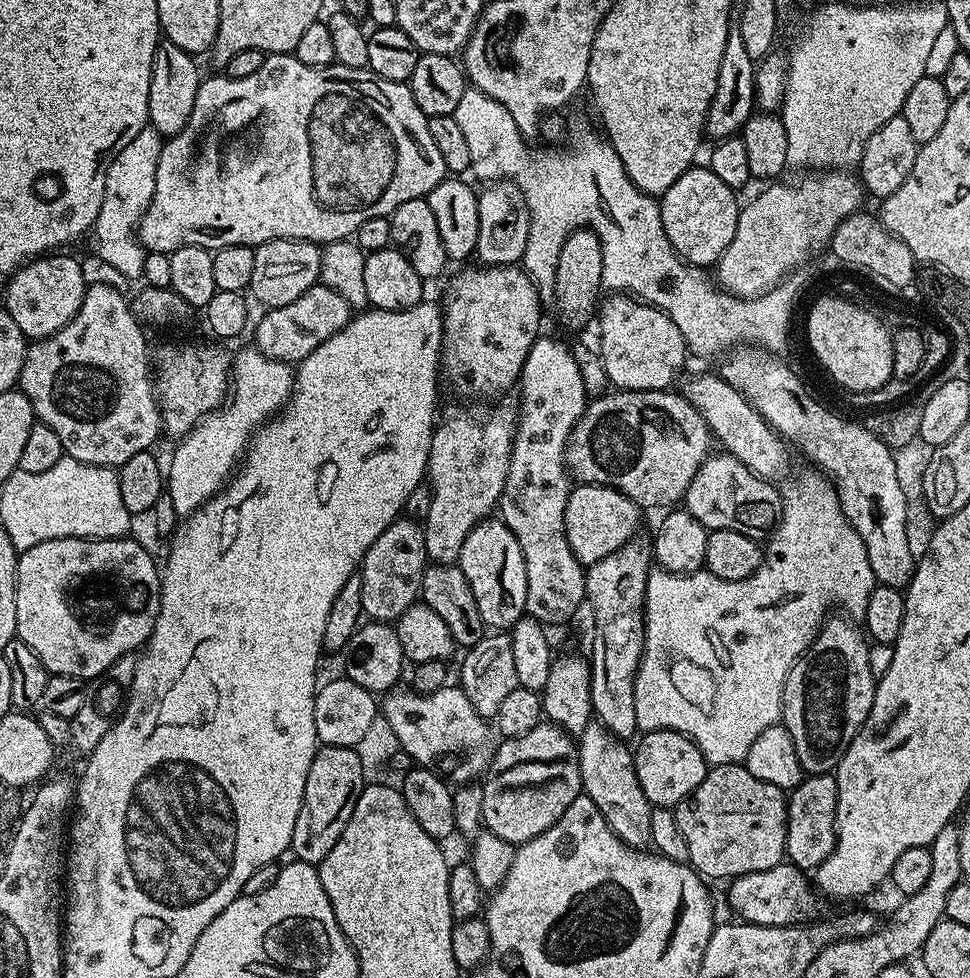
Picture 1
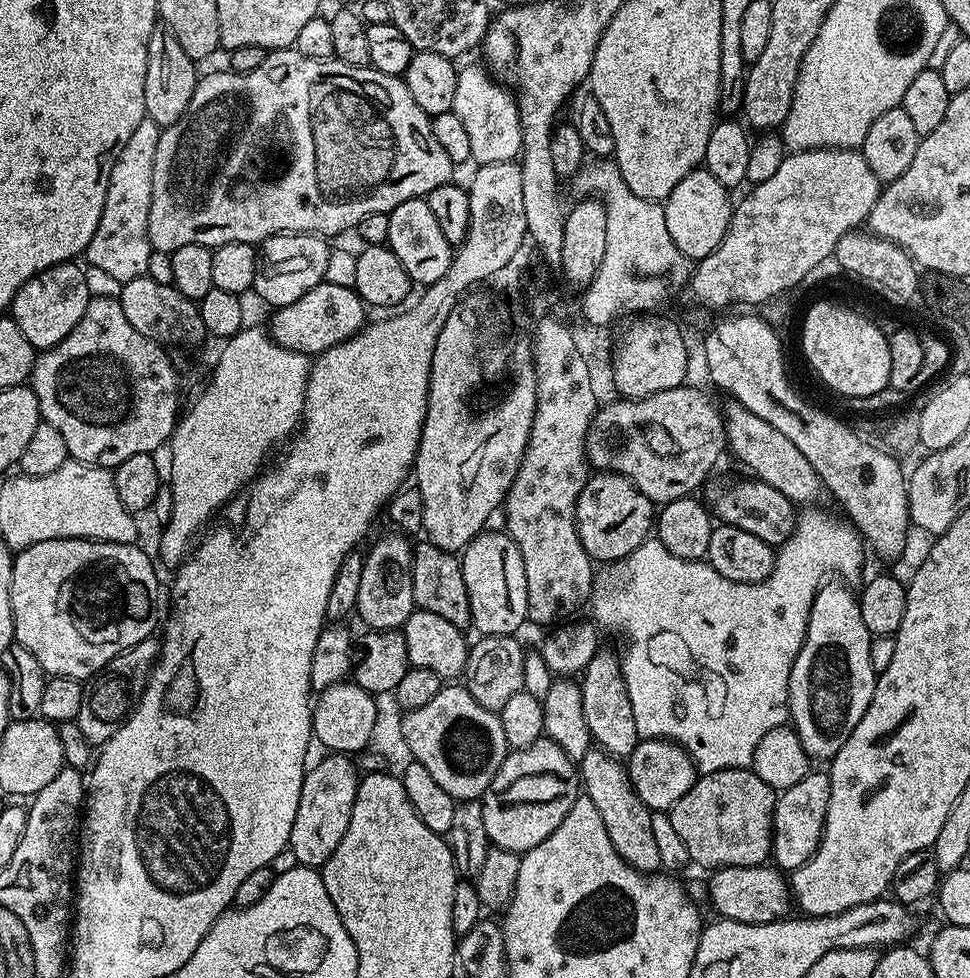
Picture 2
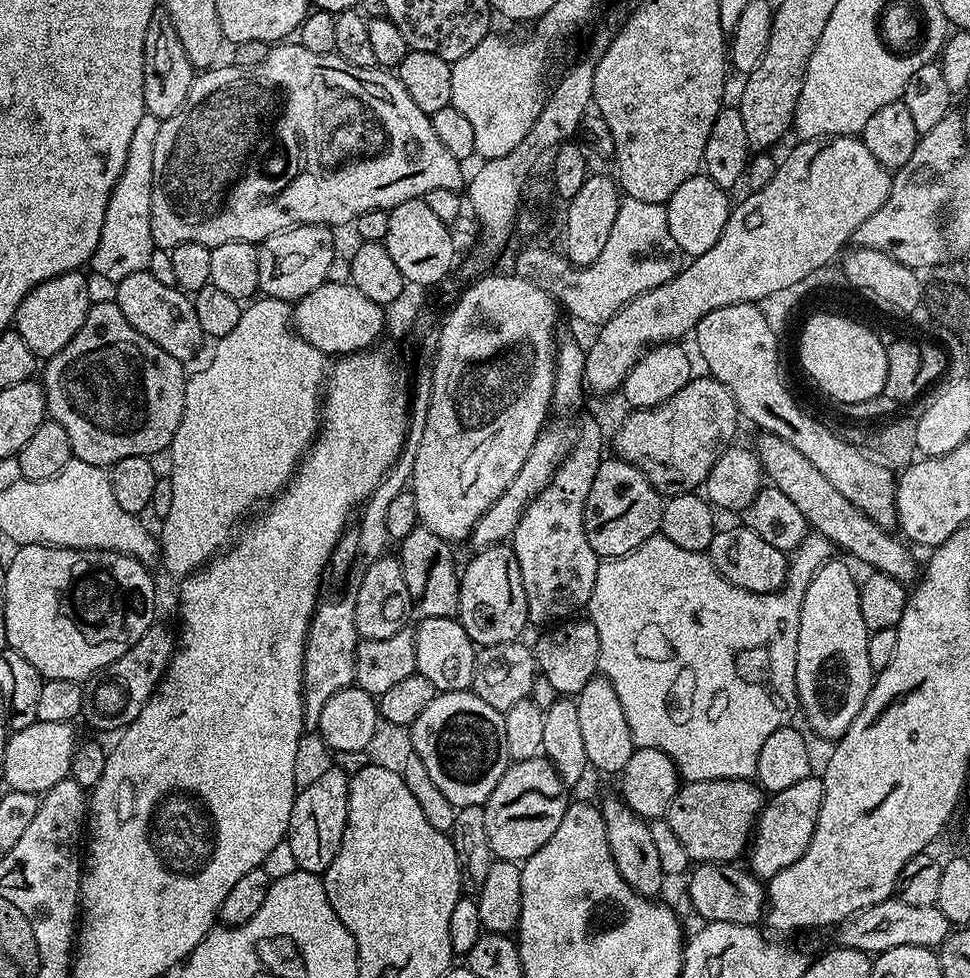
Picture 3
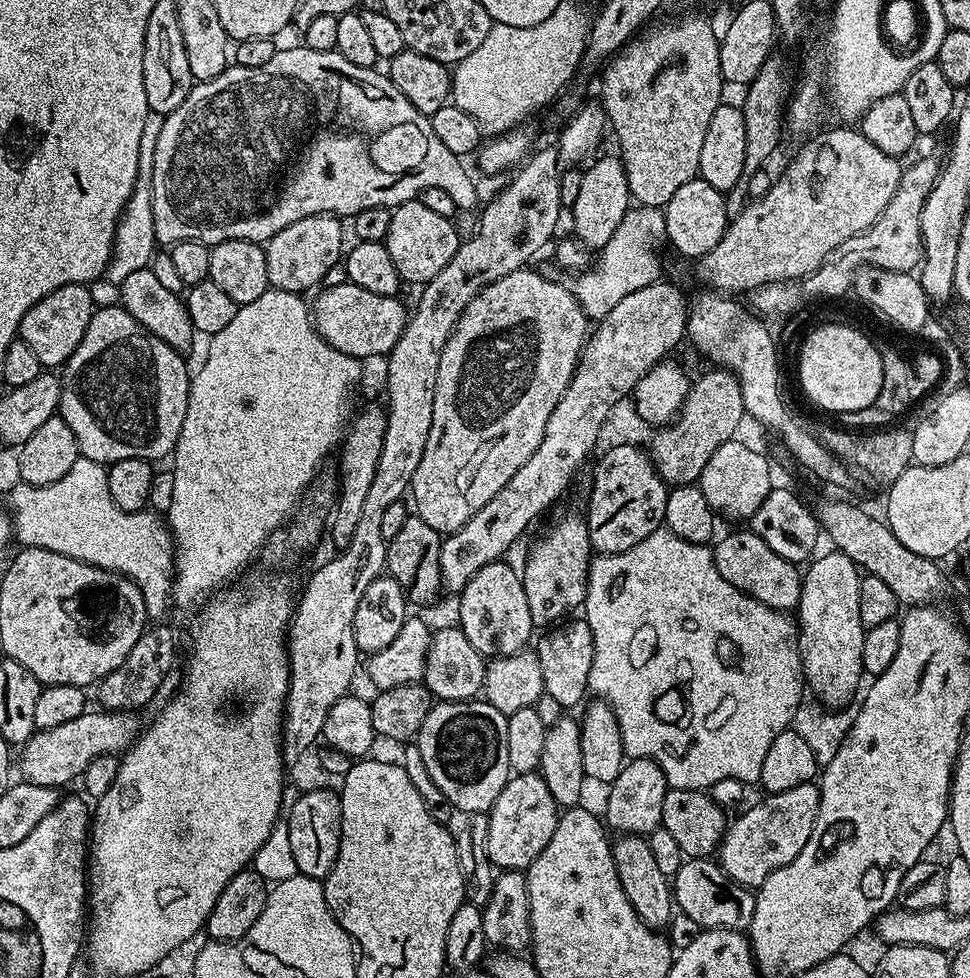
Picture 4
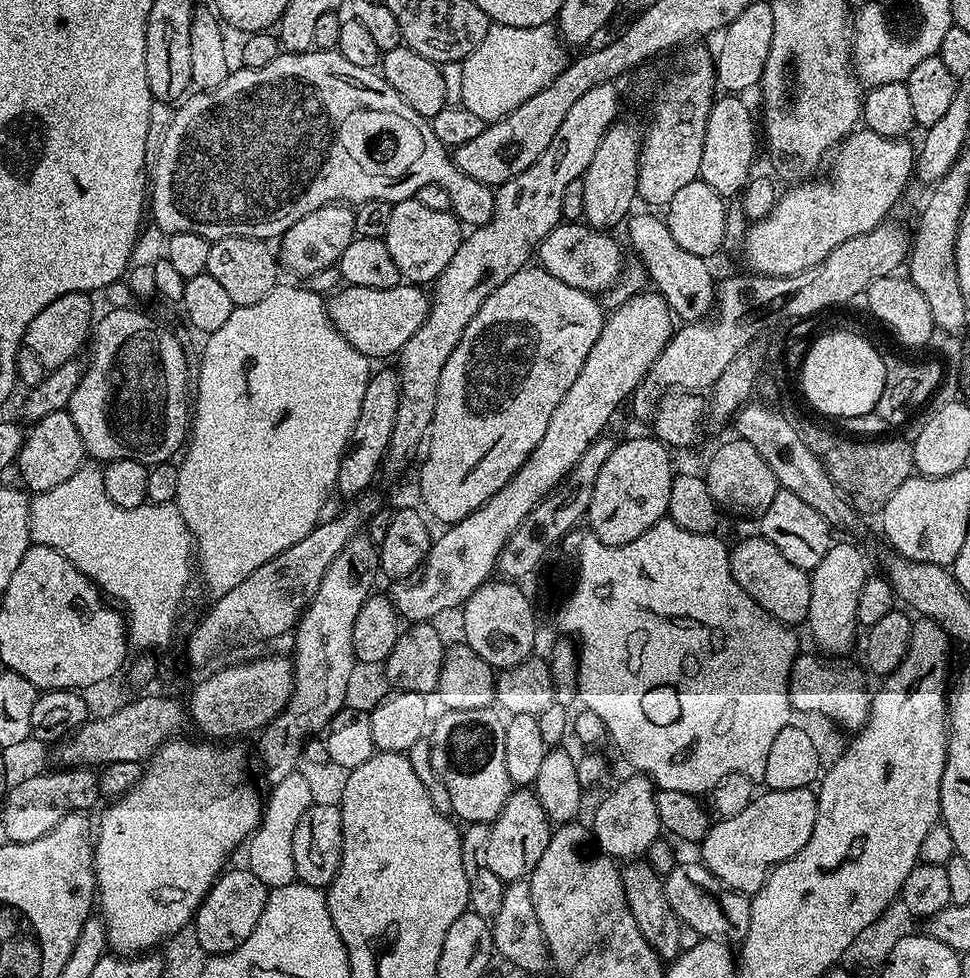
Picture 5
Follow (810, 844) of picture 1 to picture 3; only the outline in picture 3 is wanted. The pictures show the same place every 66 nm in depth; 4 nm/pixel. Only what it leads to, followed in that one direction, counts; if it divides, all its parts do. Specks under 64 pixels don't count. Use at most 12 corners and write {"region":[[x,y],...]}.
{"region":[[813,774],[775,793],[750,841],[767,882],[814,838],[824,781]]}

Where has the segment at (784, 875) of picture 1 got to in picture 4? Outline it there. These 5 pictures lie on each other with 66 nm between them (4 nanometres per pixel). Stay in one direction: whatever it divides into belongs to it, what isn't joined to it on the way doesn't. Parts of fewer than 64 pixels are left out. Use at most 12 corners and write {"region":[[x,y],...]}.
{"region":[[688,858],[671,881],[697,929],[744,932],[756,894],[712,858]]}

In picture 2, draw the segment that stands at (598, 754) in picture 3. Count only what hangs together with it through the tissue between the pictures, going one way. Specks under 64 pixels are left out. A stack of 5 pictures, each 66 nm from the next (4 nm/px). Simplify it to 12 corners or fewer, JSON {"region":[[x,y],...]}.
{"region":[[617,653],[578,683],[593,745],[627,758],[642,738]]}

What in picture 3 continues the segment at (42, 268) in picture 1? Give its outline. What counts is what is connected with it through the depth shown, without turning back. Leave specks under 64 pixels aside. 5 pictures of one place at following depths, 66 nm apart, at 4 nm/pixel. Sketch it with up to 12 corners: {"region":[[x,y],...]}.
{"region":[[83,271],[30,290],[14,330],[37,358],[82,330],[93,297]]}

